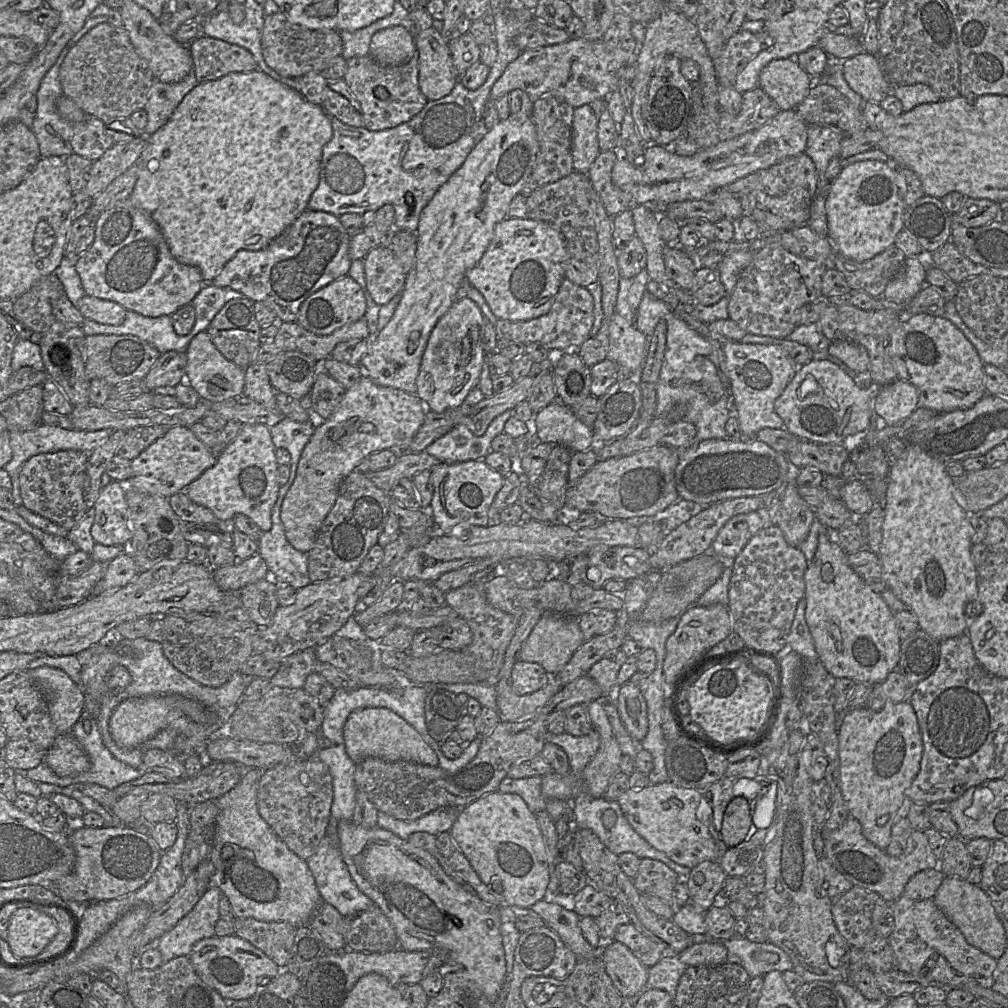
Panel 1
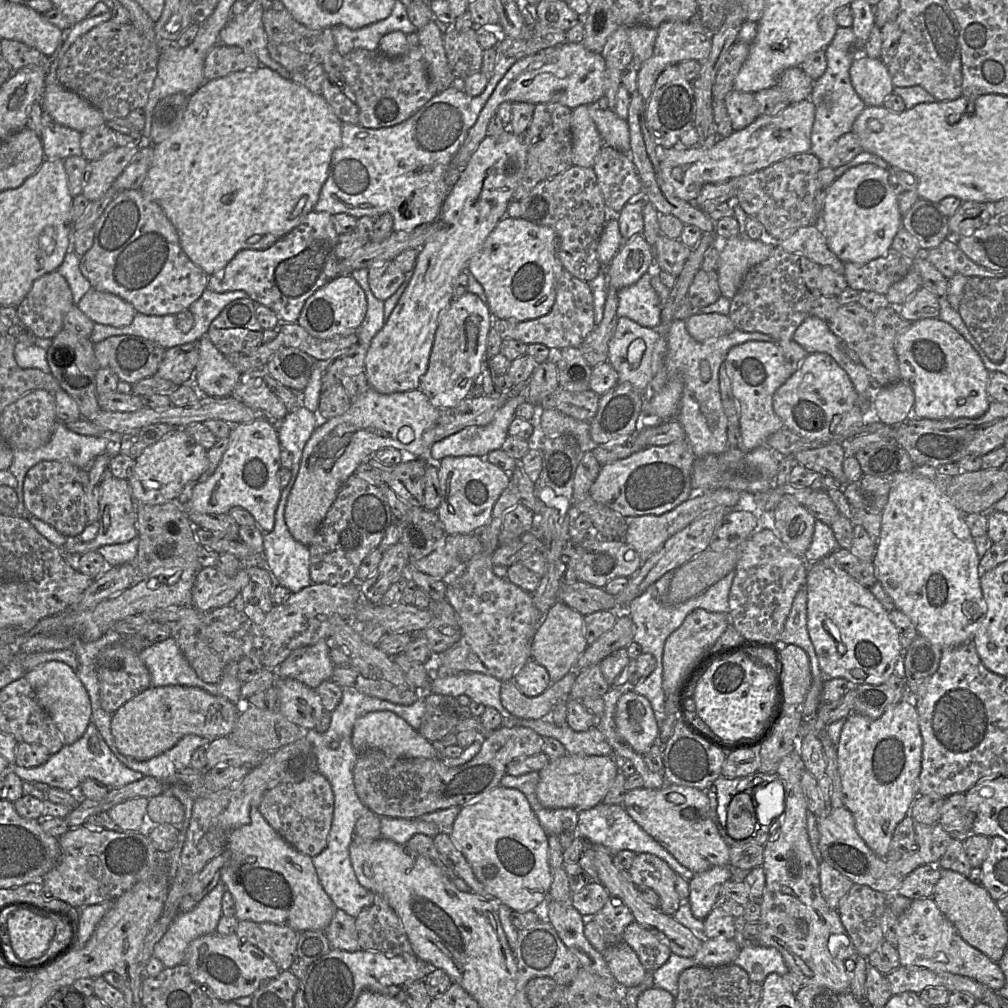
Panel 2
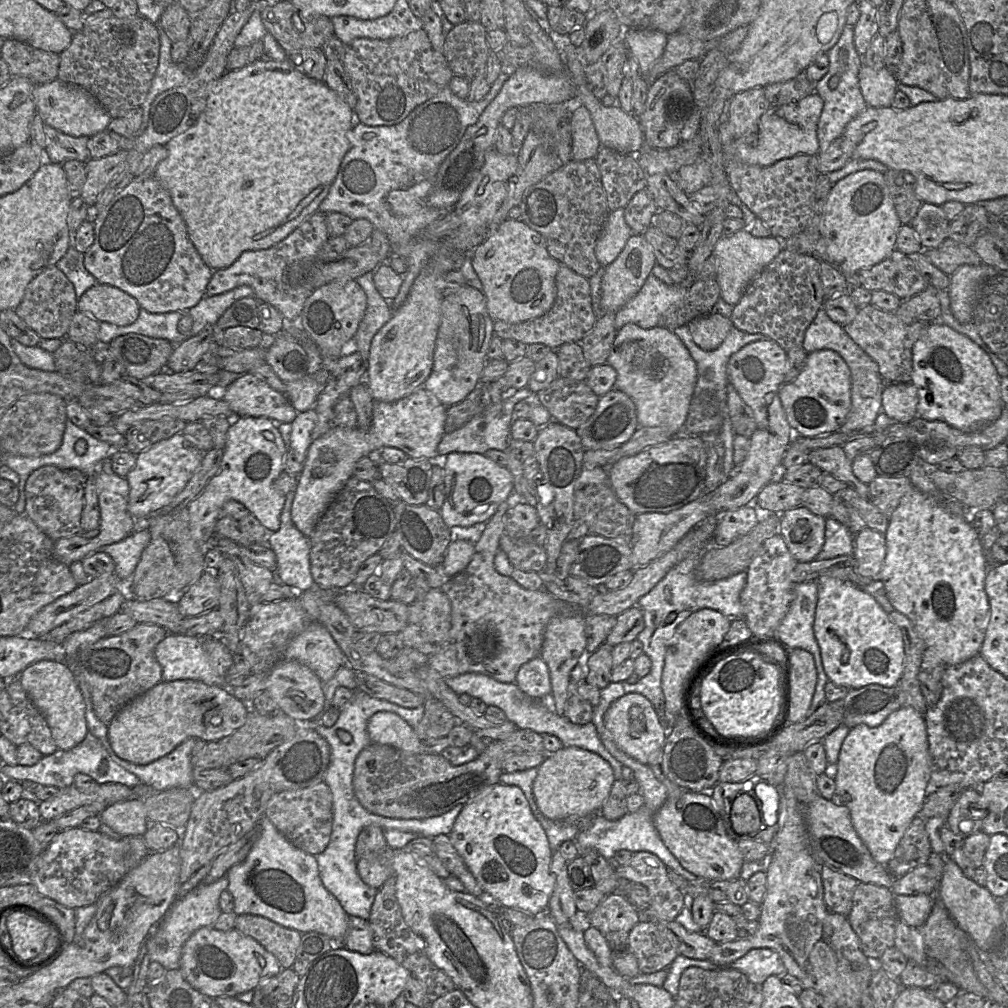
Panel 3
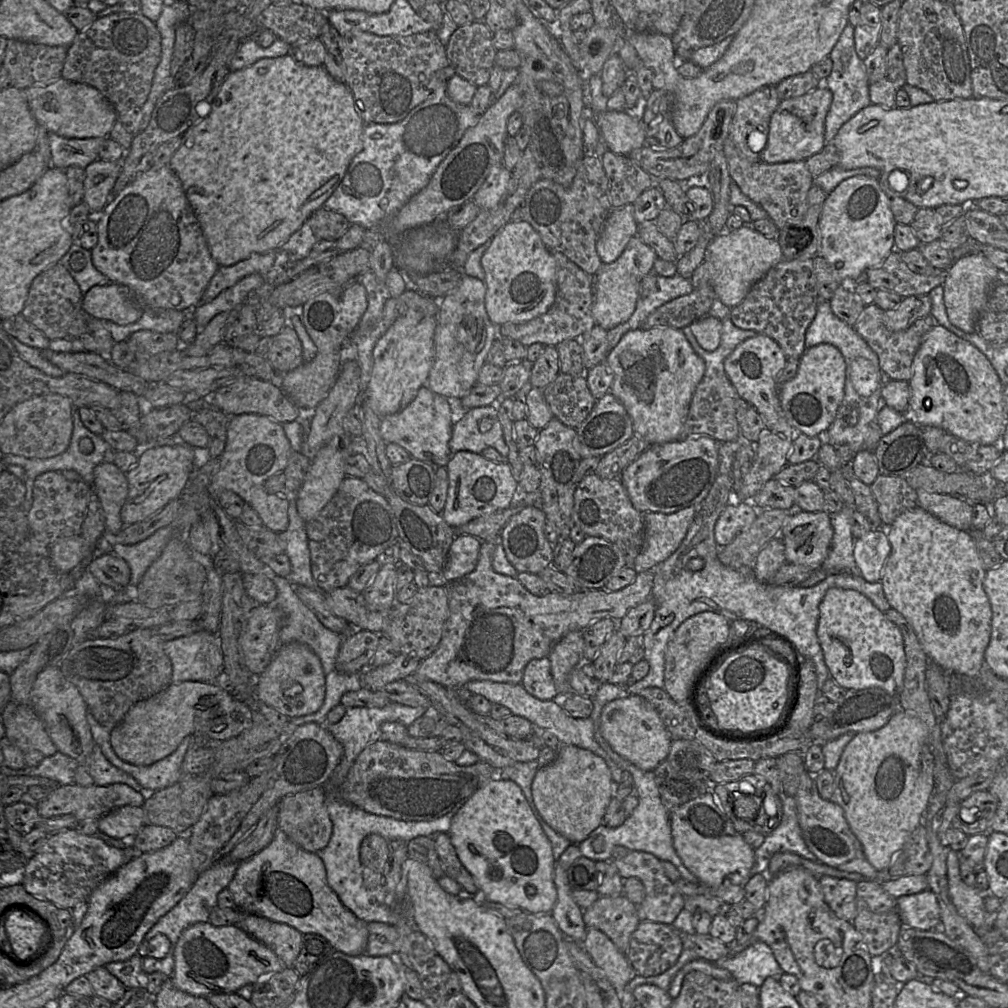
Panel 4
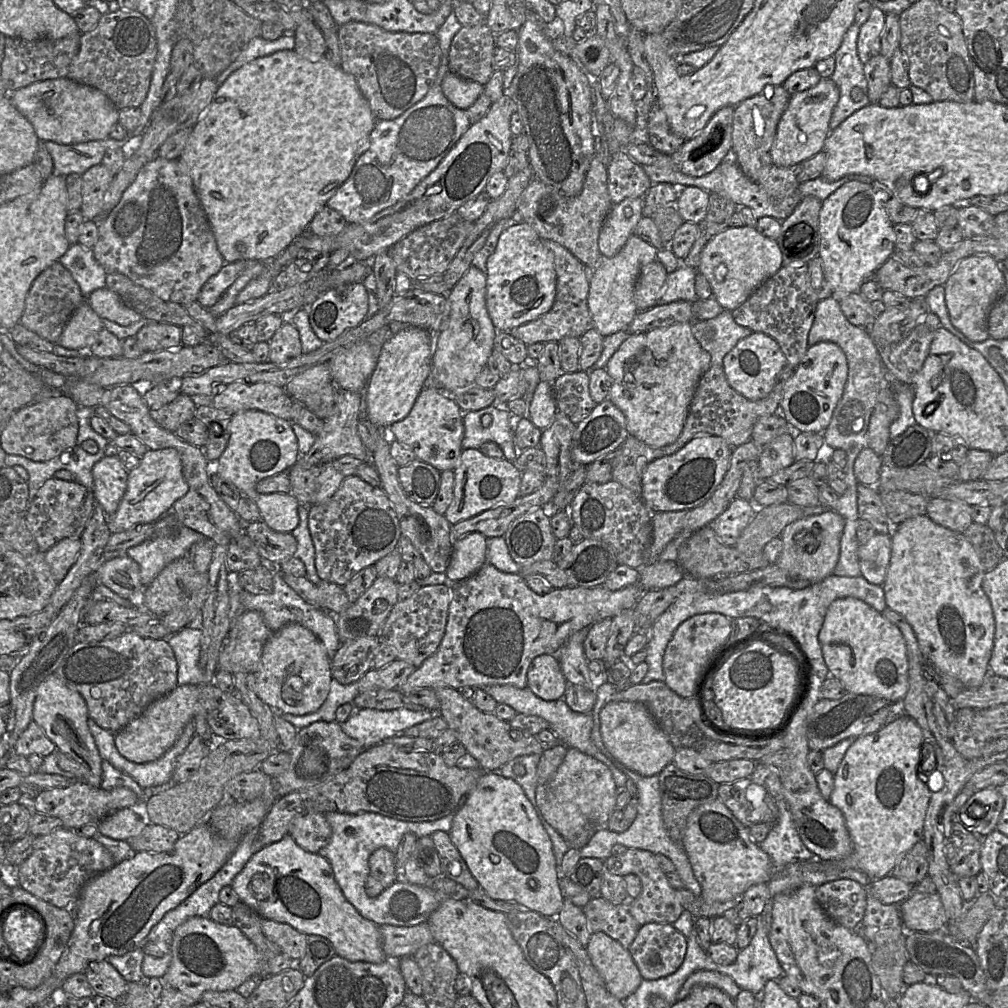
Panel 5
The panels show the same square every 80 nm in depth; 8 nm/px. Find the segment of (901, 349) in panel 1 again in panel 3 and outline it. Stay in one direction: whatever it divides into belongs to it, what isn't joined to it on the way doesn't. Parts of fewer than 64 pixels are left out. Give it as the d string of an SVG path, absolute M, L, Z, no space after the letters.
M929 322L912 348L909 382L917 388L915 418L943 421L963 432L976 432L1002 414L1000 376L989 356L949 326Z

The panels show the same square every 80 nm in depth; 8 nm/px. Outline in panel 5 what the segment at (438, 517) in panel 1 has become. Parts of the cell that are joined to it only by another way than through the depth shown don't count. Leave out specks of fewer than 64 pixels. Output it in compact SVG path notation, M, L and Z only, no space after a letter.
M479 449L462 450L460 462L453 473L453 499L444 514L451 525L477 516L484 511L509 505L519 496L522 472L517 465L504 458L487 457Z

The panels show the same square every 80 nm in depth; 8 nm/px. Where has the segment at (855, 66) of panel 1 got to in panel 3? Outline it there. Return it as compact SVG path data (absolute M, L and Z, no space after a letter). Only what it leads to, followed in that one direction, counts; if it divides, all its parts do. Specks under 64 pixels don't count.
M862 64L858 78L860 90L867 106L891 106L899 83L885 67L875 69Z

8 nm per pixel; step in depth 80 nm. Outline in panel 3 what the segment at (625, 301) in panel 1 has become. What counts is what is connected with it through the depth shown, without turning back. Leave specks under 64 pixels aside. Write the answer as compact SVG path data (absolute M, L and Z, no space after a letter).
M650 274L639 292L614 313L616 331L628 323L636 324L643 329L662 326L665 311L685 297L688 287L689 284L666 284Z

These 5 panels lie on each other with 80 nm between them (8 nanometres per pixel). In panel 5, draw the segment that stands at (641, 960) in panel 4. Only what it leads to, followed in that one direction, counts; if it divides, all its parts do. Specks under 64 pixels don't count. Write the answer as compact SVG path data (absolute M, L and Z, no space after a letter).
M647 923L639 927L628 950L643 979L674 973L683 963L688 939L672 924Z

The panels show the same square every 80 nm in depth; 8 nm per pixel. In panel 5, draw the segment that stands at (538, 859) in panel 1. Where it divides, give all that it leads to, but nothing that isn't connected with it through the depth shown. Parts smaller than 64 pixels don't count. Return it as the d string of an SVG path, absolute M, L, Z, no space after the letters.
M485 772L477 781L475 787L468 793L464 806L455 814L449 831L452 844L458 850L478 886L492 899L519 903L549 918L556 918L563 906L564 897L559 887L560 872L556 866L552 842L541 824L536 812L519 784L510 778L505 778L497 772Z

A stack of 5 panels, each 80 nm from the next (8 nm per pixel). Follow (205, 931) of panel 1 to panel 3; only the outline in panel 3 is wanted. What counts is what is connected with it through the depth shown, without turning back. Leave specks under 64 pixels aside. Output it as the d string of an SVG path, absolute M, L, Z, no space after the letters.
M226 875L211 884L201 883L187 895L179 898L171 906L163 919L155 925L155 934L147 939L147 950L150 962L160 963L166 970L178 969L181 967L182 950L186 941L191 935L202 927L214 927L214 923L218 919L222 910L220 908L219 899L223 891L227 890L229 880Z

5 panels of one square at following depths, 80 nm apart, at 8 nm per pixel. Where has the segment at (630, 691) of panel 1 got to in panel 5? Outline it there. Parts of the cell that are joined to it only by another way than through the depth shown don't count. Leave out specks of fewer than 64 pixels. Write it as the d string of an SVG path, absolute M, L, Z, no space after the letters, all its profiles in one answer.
M606 703L600 711L600 732L603 743L611 755L627 768L643 776L658 775L673 761L676 749L642 703Z

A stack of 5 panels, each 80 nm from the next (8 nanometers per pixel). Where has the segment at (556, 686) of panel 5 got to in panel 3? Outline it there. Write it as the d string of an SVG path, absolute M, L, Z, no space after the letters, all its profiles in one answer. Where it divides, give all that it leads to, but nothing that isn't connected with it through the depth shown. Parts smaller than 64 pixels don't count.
M540 656L520 667L514 683L530 697L548 698L549 703L550 673L547 664Z

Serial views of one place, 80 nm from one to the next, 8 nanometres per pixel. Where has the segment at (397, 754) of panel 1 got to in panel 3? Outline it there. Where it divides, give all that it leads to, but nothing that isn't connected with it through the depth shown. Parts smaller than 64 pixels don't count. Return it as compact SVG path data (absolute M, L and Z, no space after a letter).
M378 712L368 721L367 732L372 743L389 745L412 754L425 753L423 741L399 715Z

